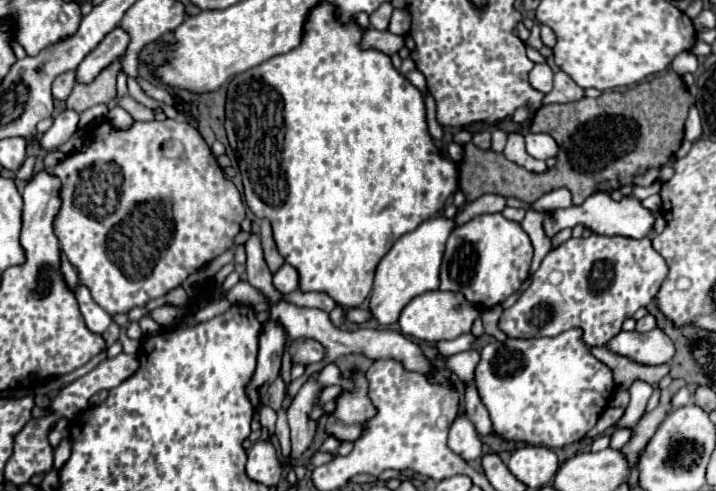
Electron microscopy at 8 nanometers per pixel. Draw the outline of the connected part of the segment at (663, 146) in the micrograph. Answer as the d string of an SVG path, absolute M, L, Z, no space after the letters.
M675 71L657 77L657 93L653 83L641 83L625 93L605 91L597 99L583 97L577 103L541 105L531 121L531 131L543 131L555 137L559 145L555 167L545 173L531 173L513 161L499 161L499 153L495 151L483 151L467 143L463 147L463 161L459 163L459 187L467 203L485 193L533 203L553 189L567 187L573 193L573 205L581 205L597 191L611 193L623 185L649 187L659 177L661 167L681 147L689 105L691 97Z

